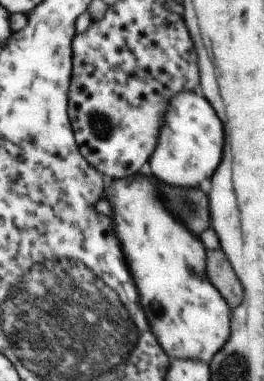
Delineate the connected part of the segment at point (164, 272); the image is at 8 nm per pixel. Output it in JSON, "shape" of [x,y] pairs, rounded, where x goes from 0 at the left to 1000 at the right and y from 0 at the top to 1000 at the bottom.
{"shape":[[[511,462],[458,467],[458,472],[398,472],[405,499],[402,522],[428,546],[428,604],[436,619],[458,635],[466,667],[481,677],[481,698],[504,693],[504,730],[511,751],[527,756],[527,787],[549,829],[564,843],[576,874],[587,879],[610,913],[633,934],[655,942],[731,942],[780,950],[788,958],[814,929],[845,913],[860,898],[875,866],[867,866],[867,803],[837,769],[807,751],[777,714],[777,646],[761,630],[723,614],[617,535],[602,499],[572,483],[564,462]]]}

